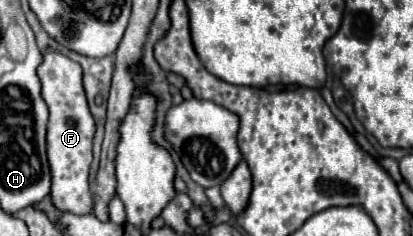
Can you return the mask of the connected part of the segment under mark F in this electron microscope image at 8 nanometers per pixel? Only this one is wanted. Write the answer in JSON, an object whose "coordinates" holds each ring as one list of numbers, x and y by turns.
{"coordinates":[[46,51,38,69,42,81,42,97,50,109,48,119,48,161,52,173,52,201,60,211,84,215,92,211,92,191,88,187,88,167,92,161,92,137,96,131,82,89,82,69,68,57]]}

